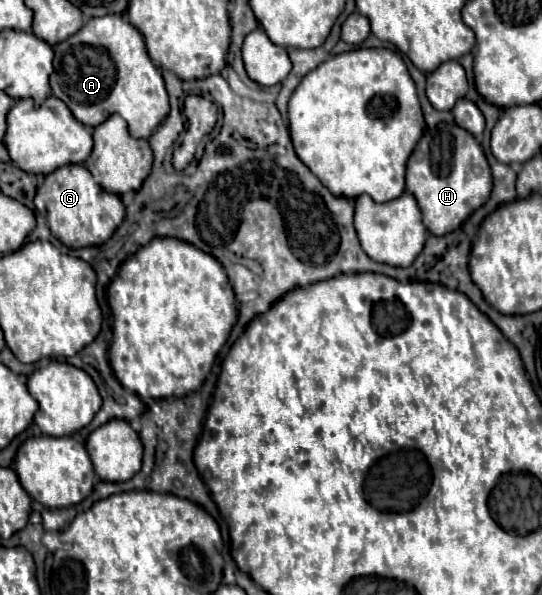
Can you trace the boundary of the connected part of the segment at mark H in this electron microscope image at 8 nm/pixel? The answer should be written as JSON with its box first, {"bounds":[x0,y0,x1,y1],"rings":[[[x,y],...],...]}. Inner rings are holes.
{"bounds":[406,123,492,235],"rings":[[[440,123],[432,129],[428,129],[422,135],[422,139],[418,141],[418,145],[412,151],[408,165],[406,165],[406,191],[410,191],[416,197],[418,209],[422,211],[422,221],[432,235],[444,235],[444,233],[460,227],[474,209],[478,209],[482,203],[486,203],[490,189],[492,189],[492,175],[490,175],[490,167],[488,167],[482,147],[470,133],[466,133],[466,129],[462,129],[454,123],[452,125]]]}

